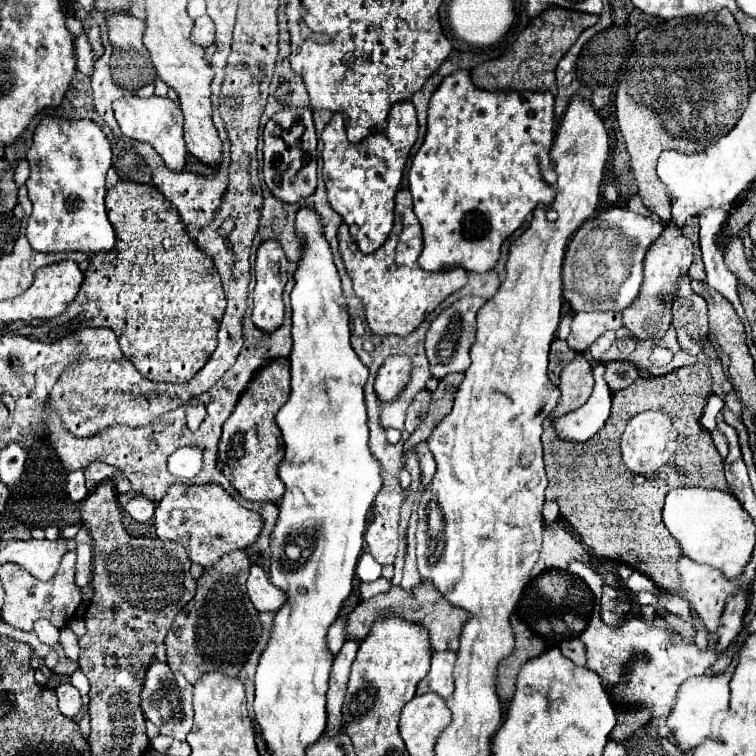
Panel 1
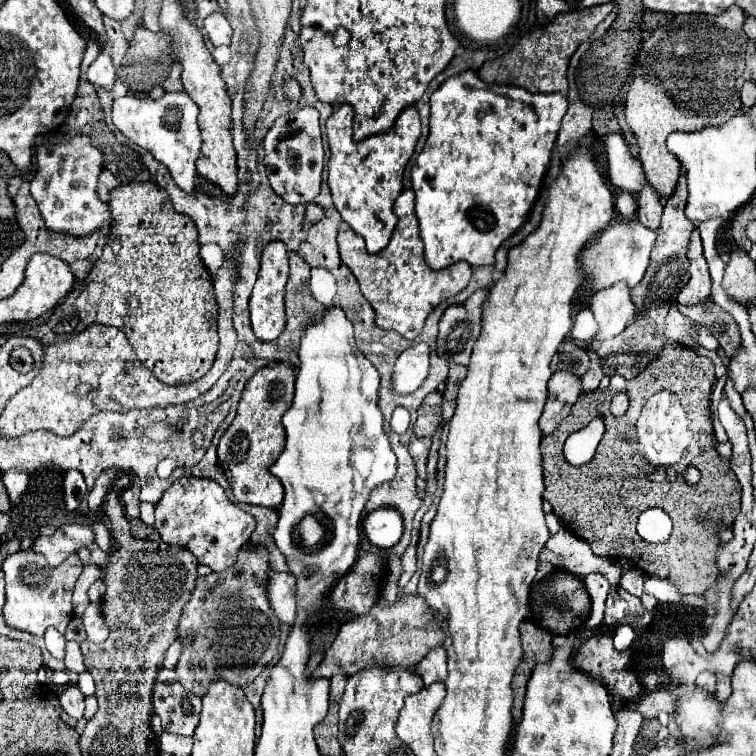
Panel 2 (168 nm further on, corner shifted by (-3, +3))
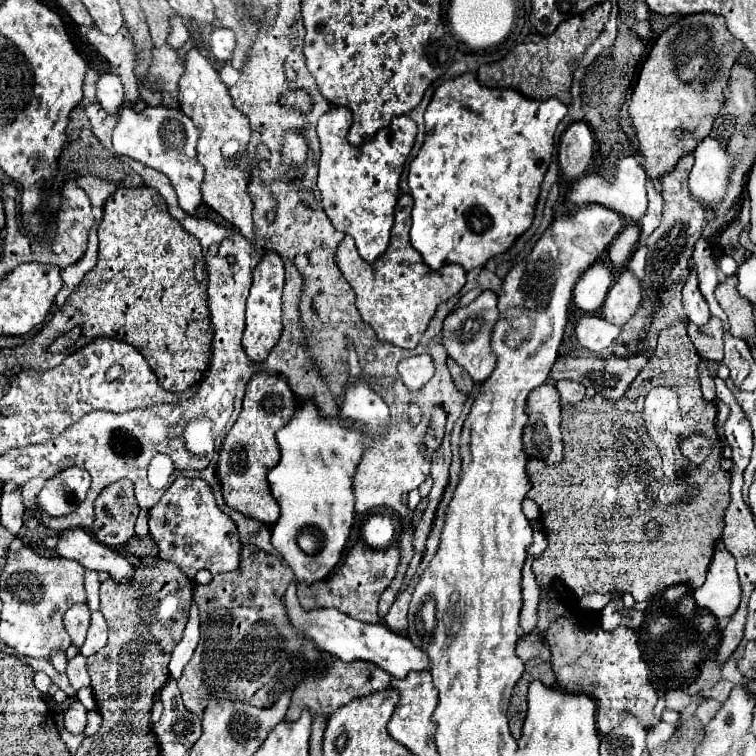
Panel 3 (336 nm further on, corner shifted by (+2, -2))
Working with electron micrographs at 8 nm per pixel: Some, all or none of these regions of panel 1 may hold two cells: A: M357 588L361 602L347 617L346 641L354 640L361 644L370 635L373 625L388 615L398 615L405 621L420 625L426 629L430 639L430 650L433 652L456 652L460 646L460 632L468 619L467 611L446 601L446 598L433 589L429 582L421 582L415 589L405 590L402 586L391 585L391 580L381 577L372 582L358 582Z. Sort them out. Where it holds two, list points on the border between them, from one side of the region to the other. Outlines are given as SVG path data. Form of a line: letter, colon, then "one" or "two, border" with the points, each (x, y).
A: two, border (393, 586), (386, 591), (361, 600)

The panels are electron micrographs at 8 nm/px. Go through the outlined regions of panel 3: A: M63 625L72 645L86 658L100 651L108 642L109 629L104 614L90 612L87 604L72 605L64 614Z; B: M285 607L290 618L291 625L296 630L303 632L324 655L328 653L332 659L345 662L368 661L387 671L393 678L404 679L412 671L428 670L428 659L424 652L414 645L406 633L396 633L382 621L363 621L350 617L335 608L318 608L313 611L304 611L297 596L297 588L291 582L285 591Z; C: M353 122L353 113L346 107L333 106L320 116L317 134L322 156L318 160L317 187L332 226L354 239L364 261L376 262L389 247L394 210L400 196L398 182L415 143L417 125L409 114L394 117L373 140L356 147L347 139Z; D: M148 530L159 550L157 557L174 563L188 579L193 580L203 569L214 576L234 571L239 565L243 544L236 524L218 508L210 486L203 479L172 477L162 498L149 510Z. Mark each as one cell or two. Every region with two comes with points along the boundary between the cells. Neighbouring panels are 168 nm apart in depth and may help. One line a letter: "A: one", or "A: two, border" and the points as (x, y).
A: two, border (91, 612), (86, 636), (80, 649)
B: one
C: one
D: one

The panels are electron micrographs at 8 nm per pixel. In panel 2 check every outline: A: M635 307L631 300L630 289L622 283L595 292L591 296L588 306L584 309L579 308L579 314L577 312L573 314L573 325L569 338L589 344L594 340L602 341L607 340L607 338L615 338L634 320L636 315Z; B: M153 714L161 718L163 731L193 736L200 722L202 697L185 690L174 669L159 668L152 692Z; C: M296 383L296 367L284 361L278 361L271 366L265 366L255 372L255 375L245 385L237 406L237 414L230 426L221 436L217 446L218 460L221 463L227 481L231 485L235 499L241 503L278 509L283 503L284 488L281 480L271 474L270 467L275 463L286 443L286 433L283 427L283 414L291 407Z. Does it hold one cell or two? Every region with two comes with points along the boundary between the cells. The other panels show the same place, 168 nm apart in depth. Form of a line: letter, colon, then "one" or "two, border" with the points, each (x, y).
A: two, border (588, 306), (597, 324), (597, 330), (593, 336), (594, 339)
B: one
C: one

